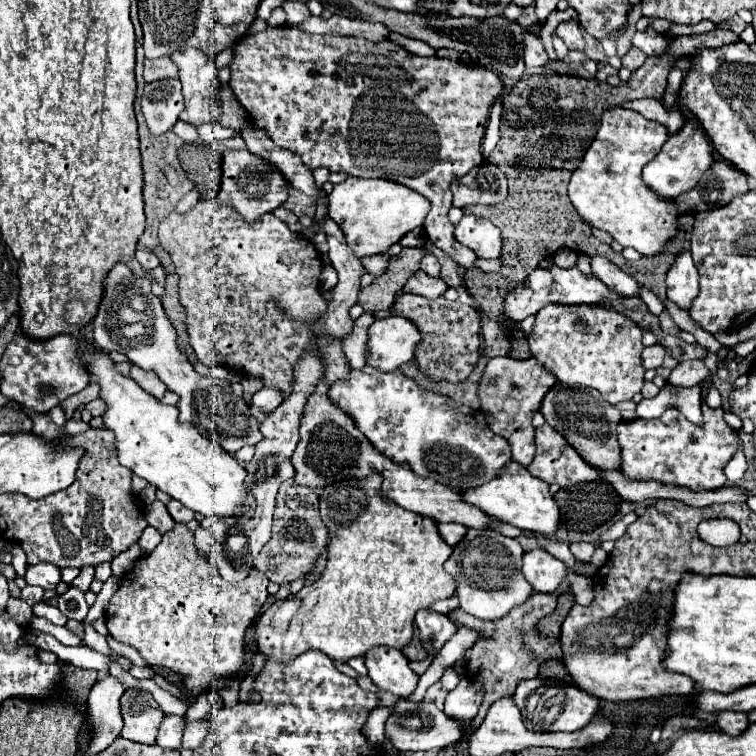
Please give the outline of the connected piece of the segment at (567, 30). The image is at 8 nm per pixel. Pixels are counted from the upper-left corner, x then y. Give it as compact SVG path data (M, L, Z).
M578 20L560 22L558 28L556 28L556 32L566 42L566 46L570 50L584 50L584 38L582 38L582 30L580 30Z

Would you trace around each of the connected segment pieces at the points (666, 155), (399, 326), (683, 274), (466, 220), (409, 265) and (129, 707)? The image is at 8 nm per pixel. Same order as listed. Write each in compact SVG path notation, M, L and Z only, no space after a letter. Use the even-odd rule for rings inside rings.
M696 118L686 120L684 126L666 140L660 154L644 166L644 182L664 198L678 198L682 192L692 190L702 178L702 174L714 164L712 154L714 154L714 146L708 142L700 122Z
M388 316L376 320L368 328L368 364L380 370L396 370L414 358L414 350L422 334L414 322L404 316Z
M680 252L674 266L666 274L668 298L682 310L690 310L692 300L698 296L698 270L690 258L690 252Z
M464 214L460 224L454 228L454 236L460 244L474 250L478 258L490 260L500 256L500 248L502 248L500 230L490 220Z
M404 248L398 256L392 256L388 270L378 276L370 286L364 286L360 290L358 304L366 312L390 310L394 294L400 292L406 280L420 270L420 260L424 254L424 248Z
M128 688L122 694L120 704L122 704L122 718L124 718L124 728L120 736L140 744L154 744L156 728L164 712L160 710L152 694L148 690Z

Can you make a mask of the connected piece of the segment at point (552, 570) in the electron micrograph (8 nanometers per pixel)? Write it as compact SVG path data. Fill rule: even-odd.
M530 550L522 558L522 574L536 592L554 592L566 576L566 566L546 550Z

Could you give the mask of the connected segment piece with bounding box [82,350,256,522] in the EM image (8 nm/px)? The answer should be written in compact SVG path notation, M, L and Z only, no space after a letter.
M102 350L84 352L84 364L100 384L100 398L108 404L104 426L116 434L118 462L140 478L166 492L186 508L212 518L214 522L246 516L256 506L246 486L246 470L216 442L210 442L190 424L178 422L178 408L164 406L152 394L146 394L132 378L114 370L114 362Z

